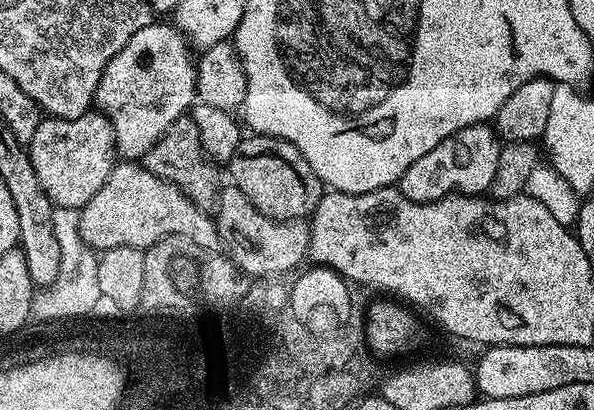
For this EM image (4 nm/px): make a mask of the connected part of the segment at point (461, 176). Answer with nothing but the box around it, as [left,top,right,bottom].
[397,123,501,203]

